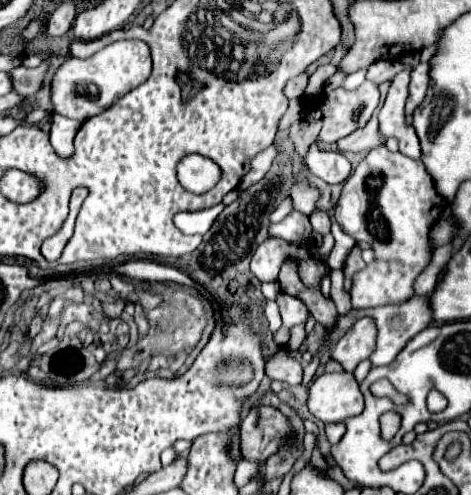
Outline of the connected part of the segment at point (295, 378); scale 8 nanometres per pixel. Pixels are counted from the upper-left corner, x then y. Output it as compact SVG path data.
M281 348L277 354L267 356L265 374L271 380L279 380L279 382L285 382L289 386L297 386L297 384L301 384L303 368L293 356L289 356L289 350Z

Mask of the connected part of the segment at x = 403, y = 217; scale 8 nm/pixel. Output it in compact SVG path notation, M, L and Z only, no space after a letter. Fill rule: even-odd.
M377 146L367 152L367 156L361 160L361 164L355 168L355 172L345 180L341 198L337 202L335 218L345 234L349 234L355 240L367 242L375 252L375 262L367 264L361 272L353 276L353 284L349 290L351 306L355 310L361 308L373 308L373 306L385 306L385 304L401 304L413 298L413 282L415 278L425 270L425 266L431 262L431 242L429 232L435 224L435 220L441 216L441 212L449 206L449 202L439 196L439 192L433 186L433 178L425 170L421 160L413 160L403 156L401 152L389 152L385 146Z

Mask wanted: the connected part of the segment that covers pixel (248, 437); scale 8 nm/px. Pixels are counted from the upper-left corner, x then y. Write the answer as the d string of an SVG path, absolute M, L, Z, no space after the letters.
M259 405L253 406L249 414L243 418L239 426L239 440L241 440L241 458L243 460L259 460L265 462L271 454L277 454L281 444L297 444L297 432L289 424L289 420L273 406Z

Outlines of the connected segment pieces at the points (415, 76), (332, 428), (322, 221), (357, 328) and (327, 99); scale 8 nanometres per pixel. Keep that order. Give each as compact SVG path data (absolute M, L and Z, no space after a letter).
M421 62L417 68L411 70L411 82L409 82L409 96L405 102L405 116L409 118L413 114L413 108L417 108L417 102L425 98L425 92L429 88L429 64Z
M337 422L337 424L327 424L325 426L325 434L327 434L327 440L331 444L337 444L341 440L341 436L345 434L345 424L343 422Z
M317 210L317 212L313 212L311 214L311 226L313 226L313 230L315 232L319 232L319 234L329 234L329 216L327 216L327 212L325 210Z
M369 316L359 318L335 344L335 350L331 352L331 358L341 362L347 372L353 372L355 366L369 358L373 352L377 328Z
M363 82L363 84L361 84L357 90L353 90L353 92L343 90L343 88L325 92L325 96L323 96L323 100L321 100L323 128L321 128L319 138L321 138L323 142L337 142L339 138L349 136L351 132L363 128L363 126L369 122L369 118L373 116L377 104L379 104L379 90L377 90L377 84L375 84L375 82Z

